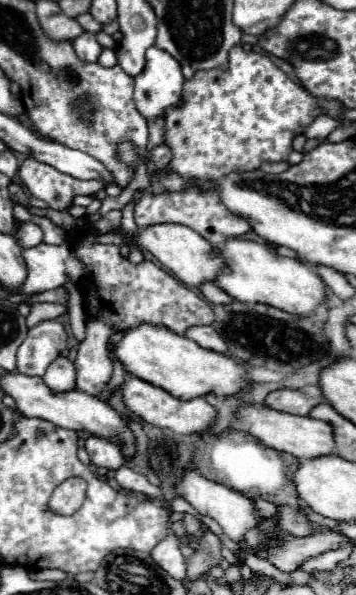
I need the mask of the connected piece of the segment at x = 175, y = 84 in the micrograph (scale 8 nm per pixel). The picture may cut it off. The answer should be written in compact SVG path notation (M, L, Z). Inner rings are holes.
M153 46L149 48L149 52L145 54L145 68L141 72L141 76L135 78L135 104L137 110L147 118L147 120L155 120L159 116L163 116L165 108L169 106L177 106L181 102L181 92L183 92L183 74L181 74L181 66L179 62L169 56L169 52Z

